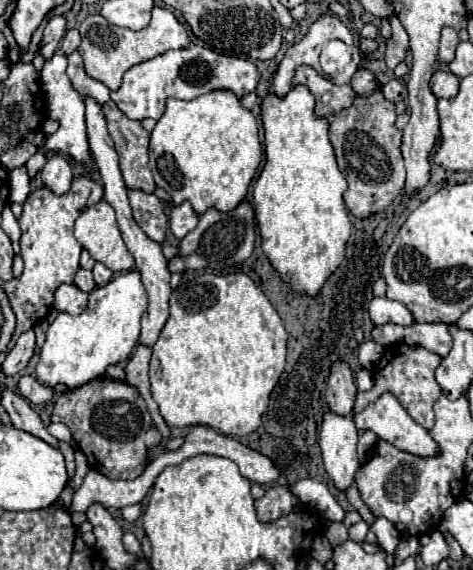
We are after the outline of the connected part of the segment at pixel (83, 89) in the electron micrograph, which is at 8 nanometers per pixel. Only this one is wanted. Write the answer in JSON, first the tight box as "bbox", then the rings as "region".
{"bbox":[67,51,111,105],"region":[[[75,51],[75,53],[71,53],[67,59],[69,59],[67,77],[71,79],[73,89],[75,89],[83,99],[85,99],[85,97],[93,97],[99,105],[107,103],[107,101],[109,101],[109,93],[111,93],[109,87],[103,85],[103,83],[99,83],[99,81],[95,81],[95,79],[91,79],[91,77],[85,73],[81,55]]]}

